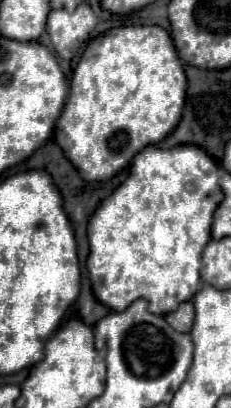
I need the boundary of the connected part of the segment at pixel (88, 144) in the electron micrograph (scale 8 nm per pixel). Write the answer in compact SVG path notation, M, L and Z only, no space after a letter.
M121 26L91 40L73 72L67 104L57 120L55 140L83 180L109 180L127 168L133 156L149 144L161 142L181 120L187 78L183 62L167 30L161 26Z

